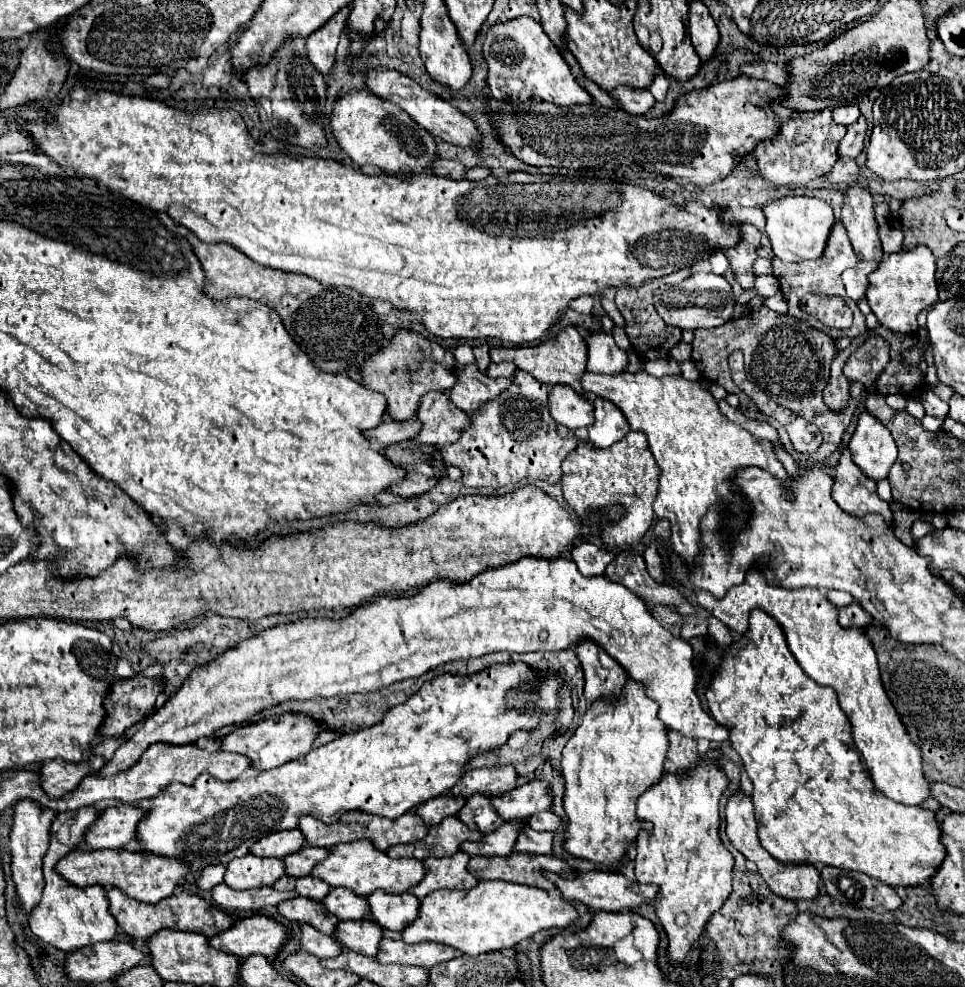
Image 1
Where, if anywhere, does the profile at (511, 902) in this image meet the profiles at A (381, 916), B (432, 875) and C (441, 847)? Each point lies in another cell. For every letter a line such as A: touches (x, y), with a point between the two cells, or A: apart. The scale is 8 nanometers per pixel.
A: touches (415, 917)
B: touches (450, 889)
C: apart

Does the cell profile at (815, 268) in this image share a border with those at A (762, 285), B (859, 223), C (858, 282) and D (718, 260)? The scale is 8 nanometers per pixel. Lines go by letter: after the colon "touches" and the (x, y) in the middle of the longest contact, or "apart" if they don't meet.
A: touches (777, 281)
B: touches (849, 239)
C: touches (843, 283)
D: apart

